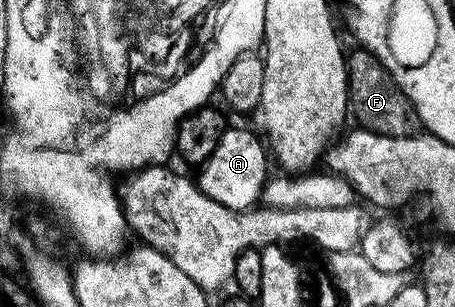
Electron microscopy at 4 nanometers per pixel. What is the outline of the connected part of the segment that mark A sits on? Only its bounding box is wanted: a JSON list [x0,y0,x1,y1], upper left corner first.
[198,127,270,212]

